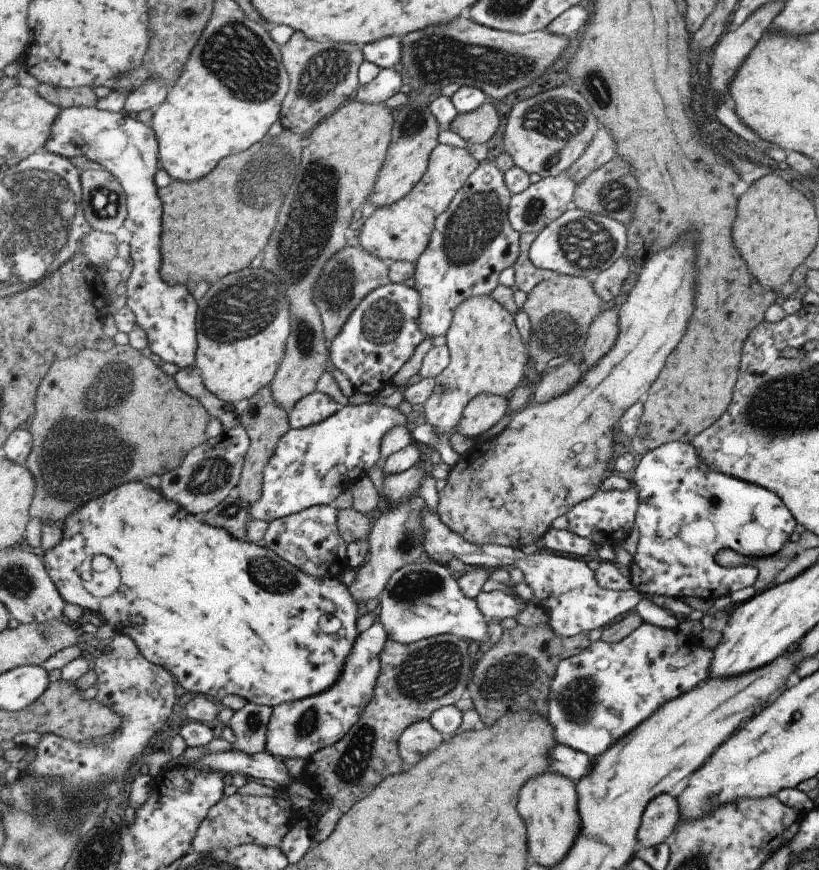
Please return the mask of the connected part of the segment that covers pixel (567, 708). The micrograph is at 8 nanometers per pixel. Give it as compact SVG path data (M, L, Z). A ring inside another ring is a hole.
M645 621L619 642L592 642L587 650L566 659L558 666L558 672L550 686L548 718L555 729L554 738L590 757L601 755L651 716L663 703L678 697L705 679L712 658L711 649L700 647L697 634L686 635L678 628L663 628Z

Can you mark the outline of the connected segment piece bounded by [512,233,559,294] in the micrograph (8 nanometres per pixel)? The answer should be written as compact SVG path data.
M525 233L521 238L521 254L517 264L513 266L512 272L516 286L527 294L533 292L534 288L547 279L554 279L557 275L551 269L540 269L534 265L530 257L530 248L534 244L538 234Z

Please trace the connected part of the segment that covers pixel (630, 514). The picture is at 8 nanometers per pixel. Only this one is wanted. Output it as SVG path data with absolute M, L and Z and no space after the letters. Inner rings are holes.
M632 480L629 483L631 486L627 490L597 491L590 499L583 501L567 515L569 520L567 529L583 538L590 538L594 545L607 543L619 546L634 527L634 516L641 502Z

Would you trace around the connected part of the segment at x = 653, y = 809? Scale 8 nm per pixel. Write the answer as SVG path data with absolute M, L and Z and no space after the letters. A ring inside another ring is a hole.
M669 794L655 796L655 802L651 802L651 806L647 806L647 814L643 814L643 826L639 826L639 842L648 849L657 843L670 840L674 834L675 826L678 824L677 810L675 800Z

